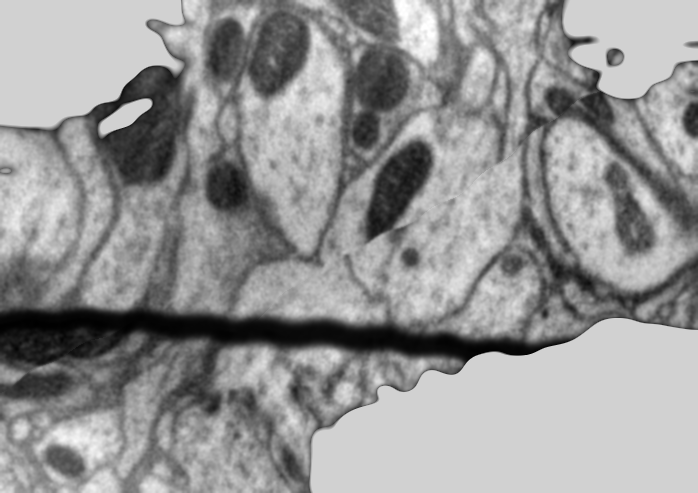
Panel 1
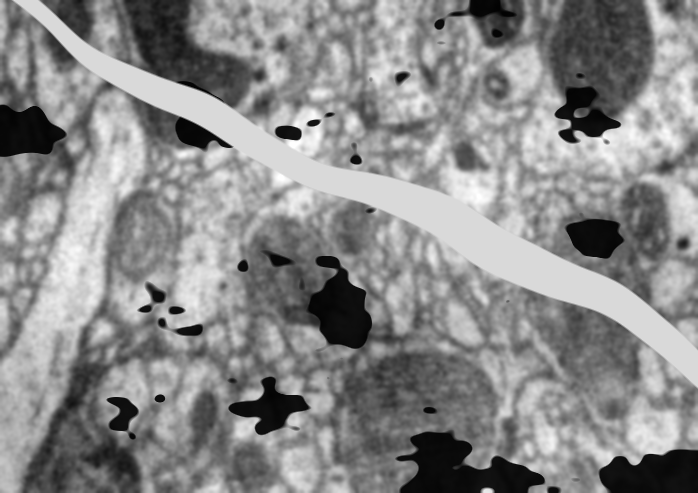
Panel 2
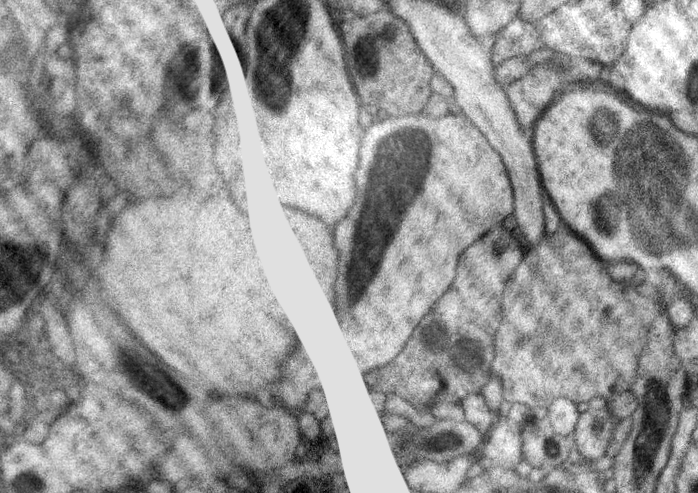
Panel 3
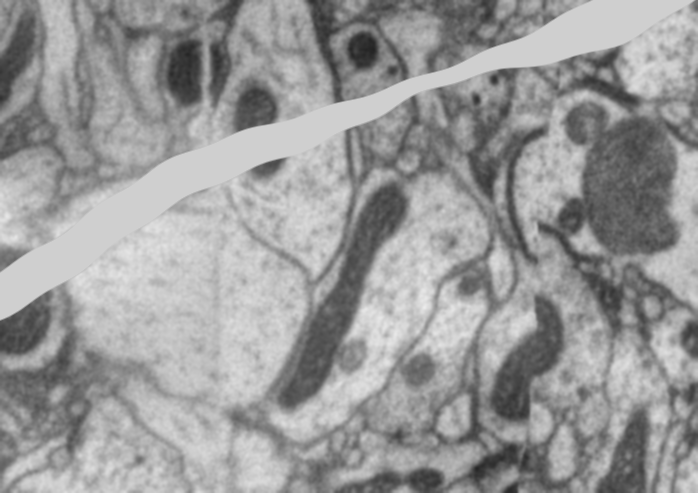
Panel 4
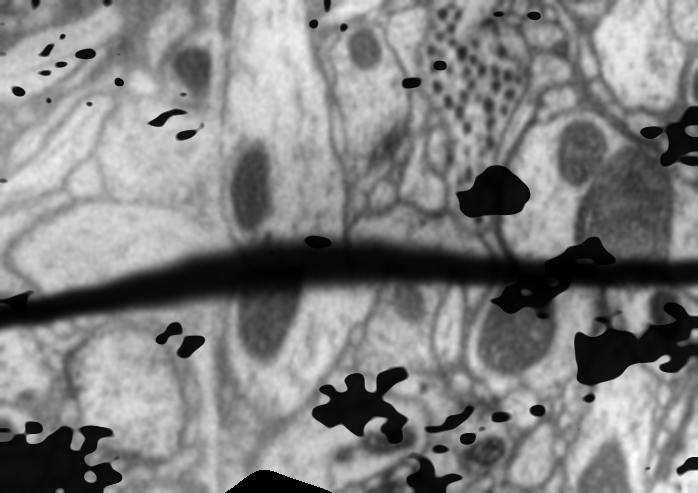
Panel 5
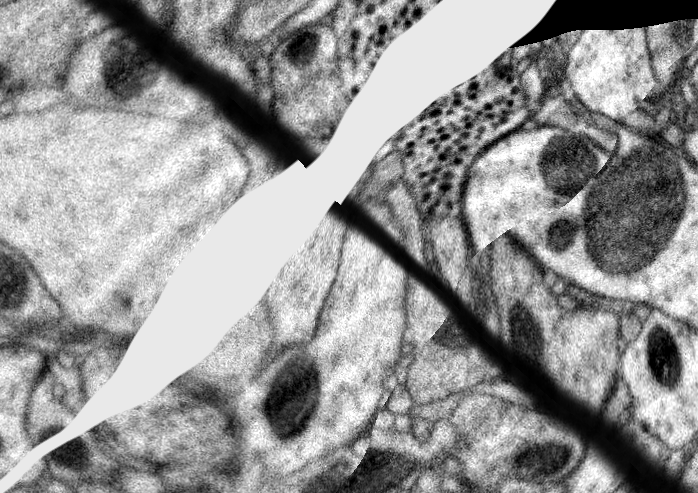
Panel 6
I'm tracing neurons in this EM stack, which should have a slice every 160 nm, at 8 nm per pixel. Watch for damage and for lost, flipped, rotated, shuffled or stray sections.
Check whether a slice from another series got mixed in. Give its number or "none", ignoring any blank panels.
2

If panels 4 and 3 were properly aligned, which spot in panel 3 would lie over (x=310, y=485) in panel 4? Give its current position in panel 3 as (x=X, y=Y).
(x=294, y=462)

